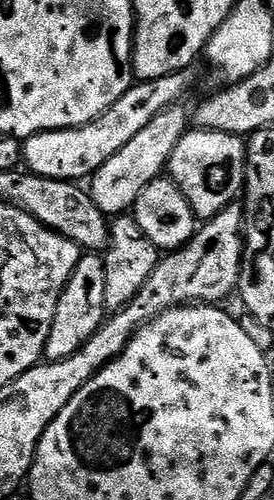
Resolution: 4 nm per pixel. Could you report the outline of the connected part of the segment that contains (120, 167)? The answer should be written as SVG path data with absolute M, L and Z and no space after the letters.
M183 105L167 107L157 117L153 117L153 121L149 121L149 125L145 125L145 129L141 129L141 133L137 133L137 137L133 137L133 141L121 149L121 153L113 153L113 157L109 157L109 161L105 161L105 165L101 165L101 169L90 176L89 190L97 209L101 209L108 217L130 212L137 197L141 197L141 189L145 189L149 181L164 174L171 162L173 149L188 130L189 111Z

